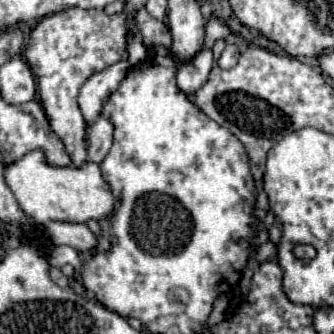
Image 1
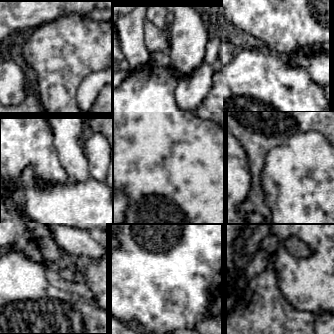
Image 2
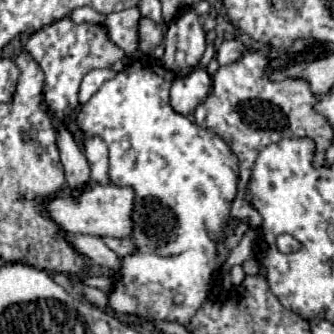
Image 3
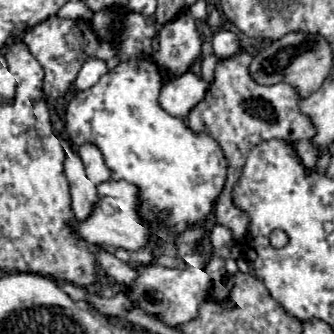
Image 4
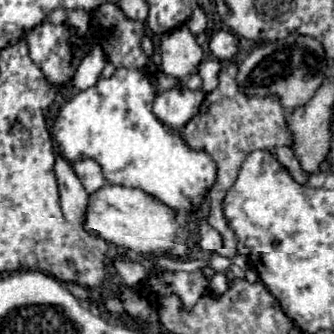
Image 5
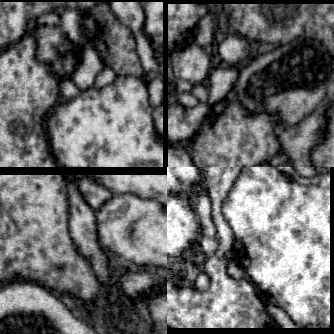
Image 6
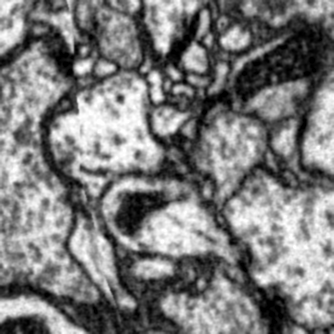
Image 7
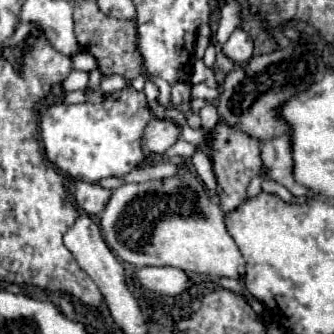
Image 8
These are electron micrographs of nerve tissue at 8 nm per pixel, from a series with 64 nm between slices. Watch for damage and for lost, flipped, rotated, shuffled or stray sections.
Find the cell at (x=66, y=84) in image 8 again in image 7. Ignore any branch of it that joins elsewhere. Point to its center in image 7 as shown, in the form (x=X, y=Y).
(x=83, y=67)

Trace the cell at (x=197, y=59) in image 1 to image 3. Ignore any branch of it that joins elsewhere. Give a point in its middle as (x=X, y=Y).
(x=188, y=92)

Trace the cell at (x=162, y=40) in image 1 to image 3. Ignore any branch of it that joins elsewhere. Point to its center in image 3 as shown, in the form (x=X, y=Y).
(x=151, y=34)

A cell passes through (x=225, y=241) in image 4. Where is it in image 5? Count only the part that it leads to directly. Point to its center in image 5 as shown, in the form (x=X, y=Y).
(x=212, y=241)

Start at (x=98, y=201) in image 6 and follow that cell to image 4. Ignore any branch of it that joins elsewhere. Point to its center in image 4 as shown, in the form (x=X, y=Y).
(x=92, y=160)

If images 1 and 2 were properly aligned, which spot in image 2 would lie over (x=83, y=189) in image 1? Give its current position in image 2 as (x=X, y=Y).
(x=84, y=196)

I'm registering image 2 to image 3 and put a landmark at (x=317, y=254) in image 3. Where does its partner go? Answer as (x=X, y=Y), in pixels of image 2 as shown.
(x=320, y=256)

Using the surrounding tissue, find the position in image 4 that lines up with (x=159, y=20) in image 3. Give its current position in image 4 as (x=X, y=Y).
(x=154, y=15)

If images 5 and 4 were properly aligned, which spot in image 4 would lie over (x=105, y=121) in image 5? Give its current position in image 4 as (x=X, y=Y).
(x=107, y=117)

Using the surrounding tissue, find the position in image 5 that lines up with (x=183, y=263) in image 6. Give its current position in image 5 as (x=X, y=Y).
(x=194, y=271)

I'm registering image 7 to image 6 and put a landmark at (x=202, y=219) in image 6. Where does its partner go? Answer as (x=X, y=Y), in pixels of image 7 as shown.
(x=205, y=217)

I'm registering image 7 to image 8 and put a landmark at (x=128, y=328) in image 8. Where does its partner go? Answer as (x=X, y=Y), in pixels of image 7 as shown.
(x=127, y=319)

